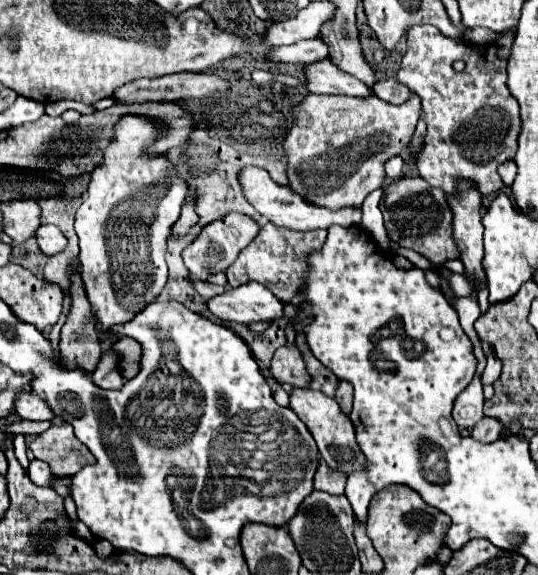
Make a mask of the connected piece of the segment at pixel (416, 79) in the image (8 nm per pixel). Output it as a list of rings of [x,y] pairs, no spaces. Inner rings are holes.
[[[415,25],[409,29],[407,53],[397,79],[421,97],[427,137],[417,171],[429,185],[453,195],[459,181],[469,181],[481,197],[493,197],[503,189],[503,181],[495,171],[503,161],[515,157],[521,129],[519,103],[507,87],[505,67],[507,63],[497,57],[495,45],[455,41],[443,37],[433,25]],[[457,59],[465,61],[461,73],[453,69]]]

